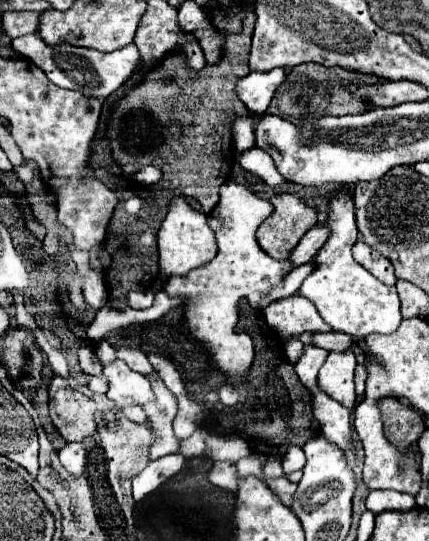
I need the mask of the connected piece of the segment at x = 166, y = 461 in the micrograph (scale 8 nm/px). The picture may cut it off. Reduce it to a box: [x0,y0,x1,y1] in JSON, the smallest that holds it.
[133,453,185,501]

